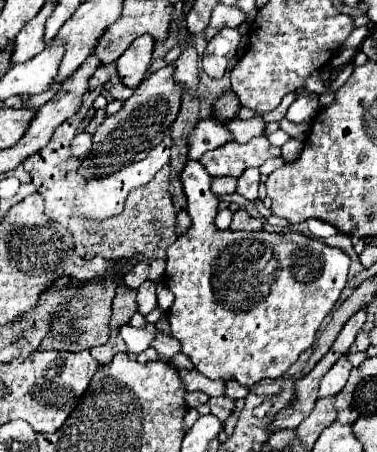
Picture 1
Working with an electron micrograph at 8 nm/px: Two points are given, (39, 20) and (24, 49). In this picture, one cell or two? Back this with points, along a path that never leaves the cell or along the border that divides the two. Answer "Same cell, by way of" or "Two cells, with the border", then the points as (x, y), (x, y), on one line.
Same cell, by way of (33, 36)

